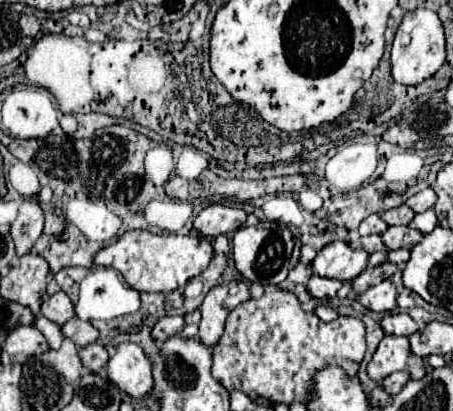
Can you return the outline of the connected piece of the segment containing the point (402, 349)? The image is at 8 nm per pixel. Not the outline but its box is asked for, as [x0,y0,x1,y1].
[367,335,425,381]

